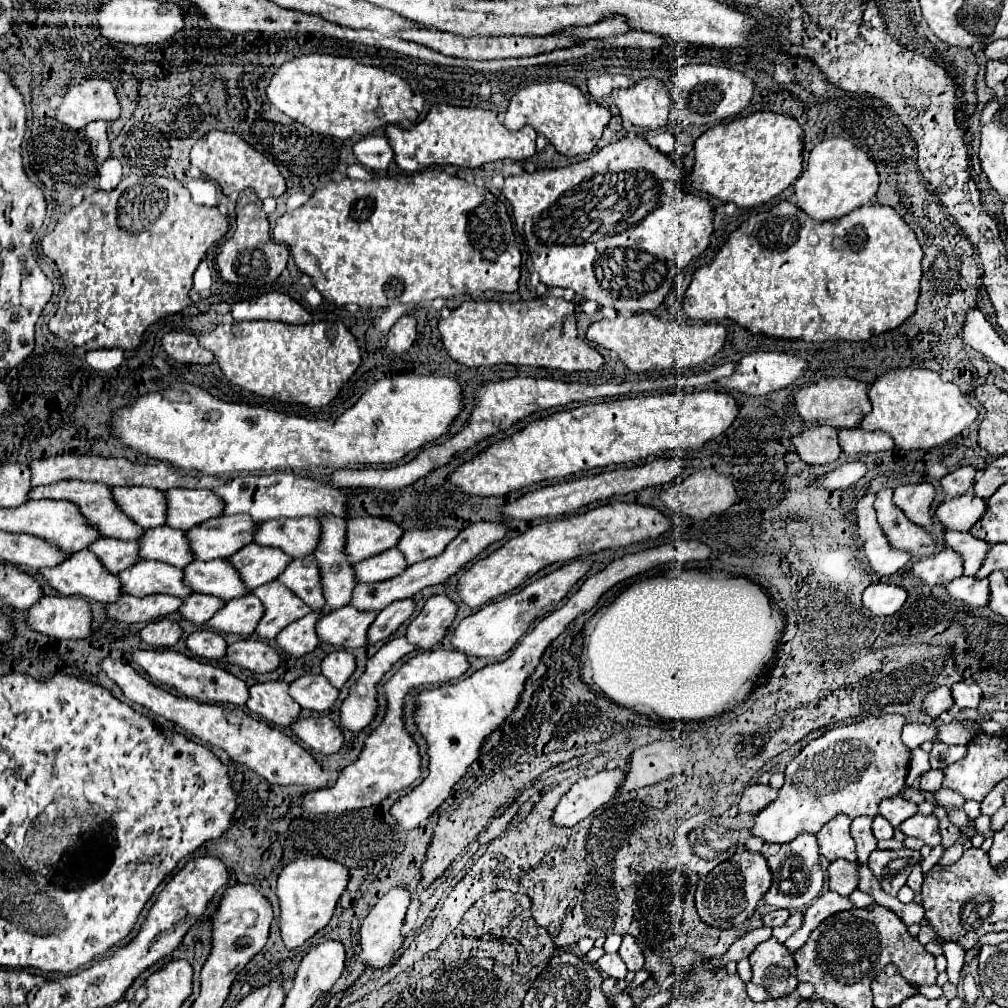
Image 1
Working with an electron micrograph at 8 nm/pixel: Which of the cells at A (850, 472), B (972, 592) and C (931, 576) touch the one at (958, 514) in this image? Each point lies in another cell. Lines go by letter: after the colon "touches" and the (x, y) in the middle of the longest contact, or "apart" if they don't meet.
A: apart
B: apart
C: apart

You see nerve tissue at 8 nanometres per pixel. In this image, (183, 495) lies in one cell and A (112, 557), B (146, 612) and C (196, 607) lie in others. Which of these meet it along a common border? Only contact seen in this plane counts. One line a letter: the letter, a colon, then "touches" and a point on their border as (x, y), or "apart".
A: apart
B: apart
C: apart

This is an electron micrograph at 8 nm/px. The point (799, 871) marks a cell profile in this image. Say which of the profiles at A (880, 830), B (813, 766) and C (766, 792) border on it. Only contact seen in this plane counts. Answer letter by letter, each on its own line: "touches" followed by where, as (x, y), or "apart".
A: apart
B: touches (799, 836)
C: apart

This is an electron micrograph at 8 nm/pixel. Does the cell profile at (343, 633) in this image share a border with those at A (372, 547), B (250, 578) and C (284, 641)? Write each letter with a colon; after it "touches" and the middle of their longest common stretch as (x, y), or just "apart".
A: apart
B: apart
C: touches (315, 626)

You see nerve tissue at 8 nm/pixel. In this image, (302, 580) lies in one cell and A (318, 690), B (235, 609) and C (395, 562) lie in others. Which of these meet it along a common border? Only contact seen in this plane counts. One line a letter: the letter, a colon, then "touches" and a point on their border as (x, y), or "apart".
A: apart
B: apart
C: apart

